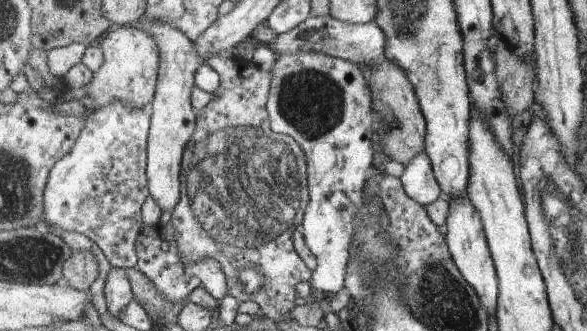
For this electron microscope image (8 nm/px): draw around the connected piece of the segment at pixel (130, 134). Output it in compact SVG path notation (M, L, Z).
M114 101L106 107L94 110L87 117L87 126L78 142L52 169L45 192L46 224L54 230L78 231L92 239L105 252L112 267L136 268L139 252L136 241L145 226L142 223L142 206L151 195L147 177L149 136L152 115L149 108L132 108L124 101Z

